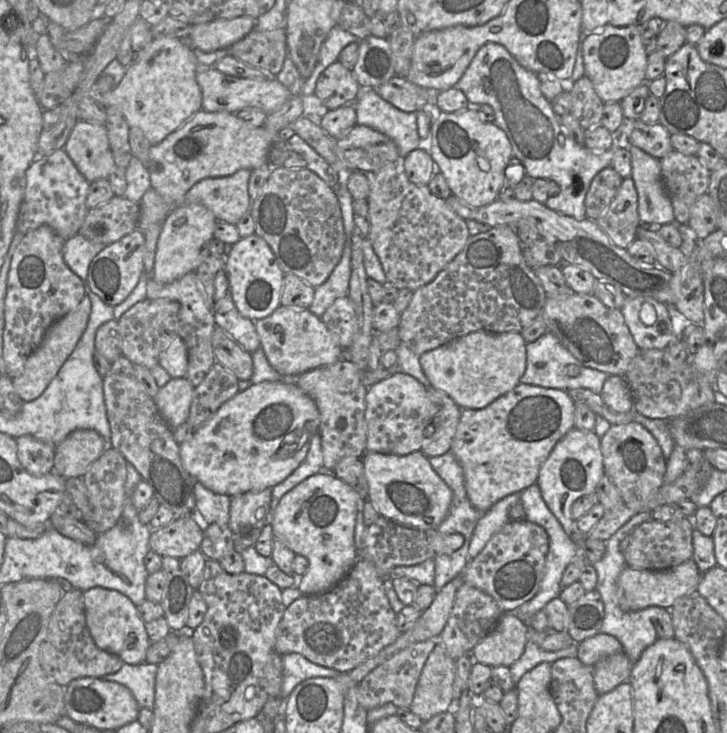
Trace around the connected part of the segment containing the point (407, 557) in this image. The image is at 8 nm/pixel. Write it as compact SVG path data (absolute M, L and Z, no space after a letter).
M381 516L373 524L367 526L358 551L358 559L372 563L379 576L386 579L394 567L414 566L439 555L451 554L458 550L463 542L464 537L459 533L444 534L436 529L412 528Z

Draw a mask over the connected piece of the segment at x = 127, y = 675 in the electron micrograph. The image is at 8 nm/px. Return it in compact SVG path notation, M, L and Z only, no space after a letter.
M144 662L132 665L123 663L119 671L102 676L102 678L126 686L133 694L140 708L153 711L157 670L158 665L156 664Z

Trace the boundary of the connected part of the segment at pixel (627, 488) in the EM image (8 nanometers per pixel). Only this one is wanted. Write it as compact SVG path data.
M639 422L612 425L600 438L604 474L618 489L627 506L639 506L664 483L666 459L654 436Z

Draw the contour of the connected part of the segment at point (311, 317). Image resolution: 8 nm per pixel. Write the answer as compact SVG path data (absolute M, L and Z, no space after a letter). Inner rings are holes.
M280 305L271 315L255 321L260 347L271 367L282 375L300 375L313 369L336 363L344 357L322 319L308 308Z

